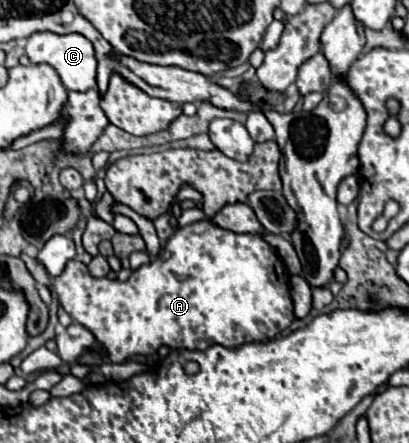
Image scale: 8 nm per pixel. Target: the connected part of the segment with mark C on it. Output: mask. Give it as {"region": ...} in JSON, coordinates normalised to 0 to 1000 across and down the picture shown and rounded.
{"region":[[[83,74],[68,84],[68,97],[64,97],[64,124],[78,142],[117,142],[127,147],[156,196],[166,205],[215,205],[215,201],[230,201],[235,196],[235,151],[240,151],[240,138],[235,138],[235,124],[230,124],[230,102],[205,84],[205,79],[191,79],[191,74],[171,74],[171,79],[132,79],[132,74]]]}

